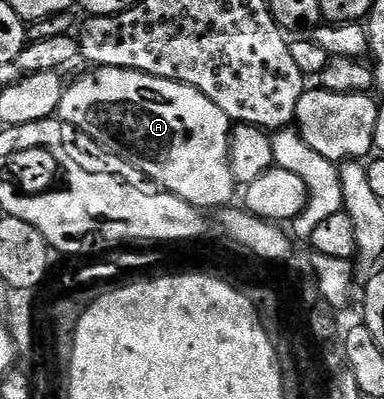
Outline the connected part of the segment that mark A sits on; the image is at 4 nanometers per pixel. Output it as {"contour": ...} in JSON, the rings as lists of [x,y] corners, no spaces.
{"contour":[[[104,66],[89,72],[91,74],[76,79],[71,86],[69,83],[62,91],[57,117],[67,127],[75,126],[96,145],[111,150],[116,157],[131,162],[140,173],[147,174],[158,185],[155,187],[161,188],[165,193],[180,196],[188,204],[199,208],[226,208],[233,203],[230,201],[234,198],[236,183],[230,167],[232,123],[227,114],[220,112],[220,108],[216,108],[216,104],[208,100],[208,96],[182,82],[164,80],[135,70]]]}

